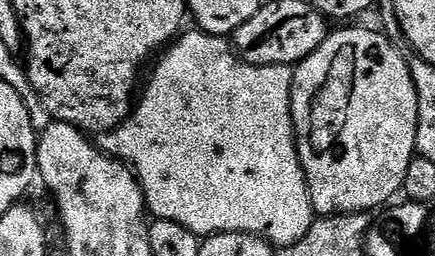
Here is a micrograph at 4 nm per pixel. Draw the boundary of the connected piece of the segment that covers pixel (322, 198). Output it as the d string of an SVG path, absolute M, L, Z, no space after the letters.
M341 26L330 31L329 36L307 59L293 68L293 85L291 86L291 114L293 115L293 132L297 136L297 153L305 171L305 181L309 187L309 197L313 203L313 211L317 216L346 216L349 212L372 213L372 208L384 209L393 195L400 193L405 186L407 166L411 166L417 152L417 123L419 122L419 98L417 87L411 78L411 70L405 61L405 52L392 44L384 31L372 32L369 28L353 28L357 26Z

